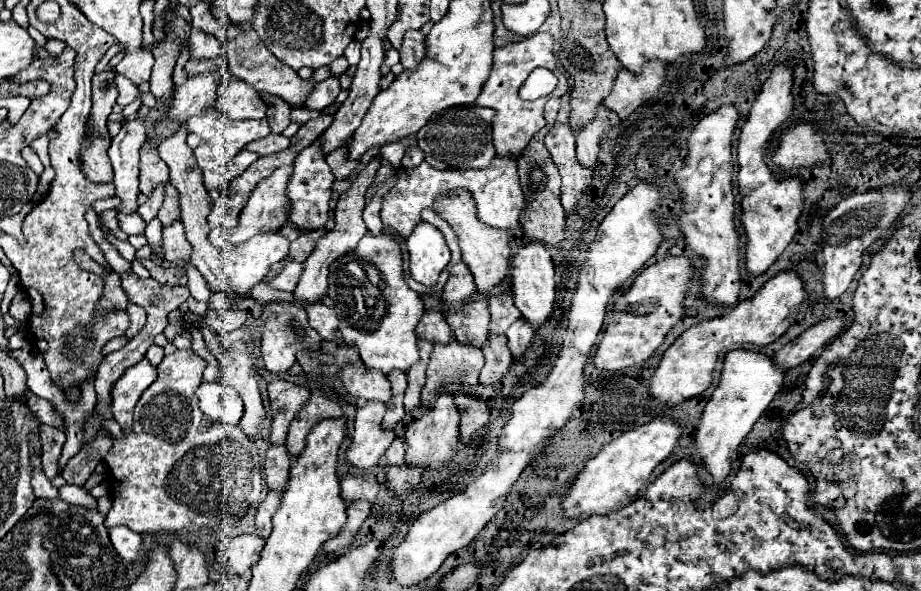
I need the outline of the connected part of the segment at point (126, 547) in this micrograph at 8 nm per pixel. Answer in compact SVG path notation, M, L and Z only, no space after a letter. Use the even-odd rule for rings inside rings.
M114 527L110 529L110 541L118 555L130 563L138 559L138 553L142 549L142 535L134 533L130 527Z

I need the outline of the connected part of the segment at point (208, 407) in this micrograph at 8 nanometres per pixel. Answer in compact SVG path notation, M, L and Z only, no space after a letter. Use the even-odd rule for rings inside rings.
M202 383L196 391L200 409L214 421L236 425L242 417L242 399L240 395L222 383Z

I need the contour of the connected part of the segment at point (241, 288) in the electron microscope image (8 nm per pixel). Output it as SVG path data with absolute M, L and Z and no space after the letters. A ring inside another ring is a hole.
M280 233L256 235L228 253L224 273L228 275L234 293L244 299L250 297L250 289L262 283L270 273L270 267L288 257L288 245L288 239Z

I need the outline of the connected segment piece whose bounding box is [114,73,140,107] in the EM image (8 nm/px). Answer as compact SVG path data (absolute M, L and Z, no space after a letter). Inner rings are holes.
M116 75L116 89L118 89L118 99L116 99L116 103L118 105L122 105L122 107L126 107L128 103L132 103L140 93L138 93L138 87L128 79L128 77L124 77L124 75Z

